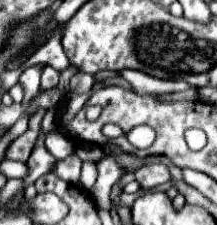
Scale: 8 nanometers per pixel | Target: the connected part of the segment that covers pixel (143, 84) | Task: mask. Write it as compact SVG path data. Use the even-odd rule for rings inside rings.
M125 69L120 73L122 79L126 79L136 95L164 95L174 91L184 91L190 85L184 85L180 81L166 81L166 79L152 79L152 75L144 75L140 71Z

